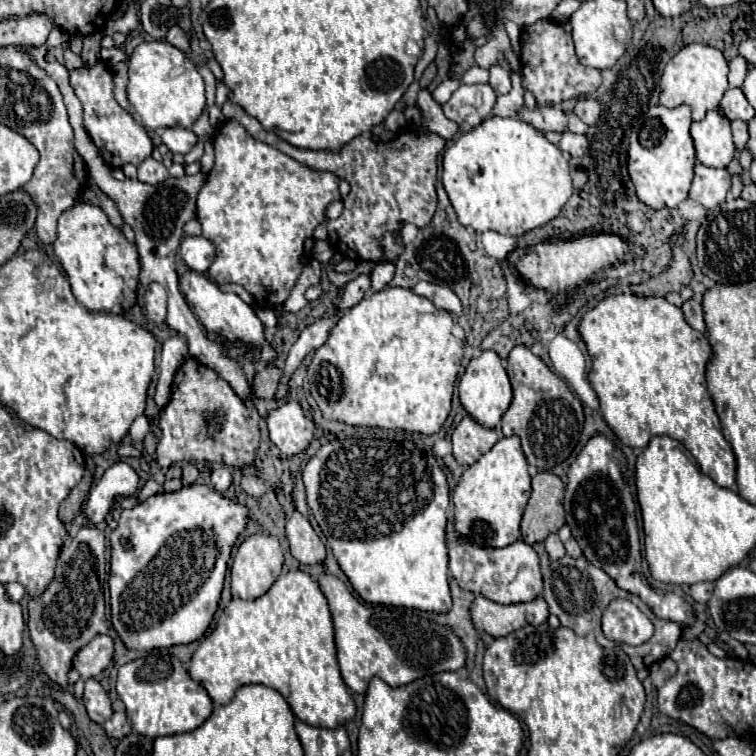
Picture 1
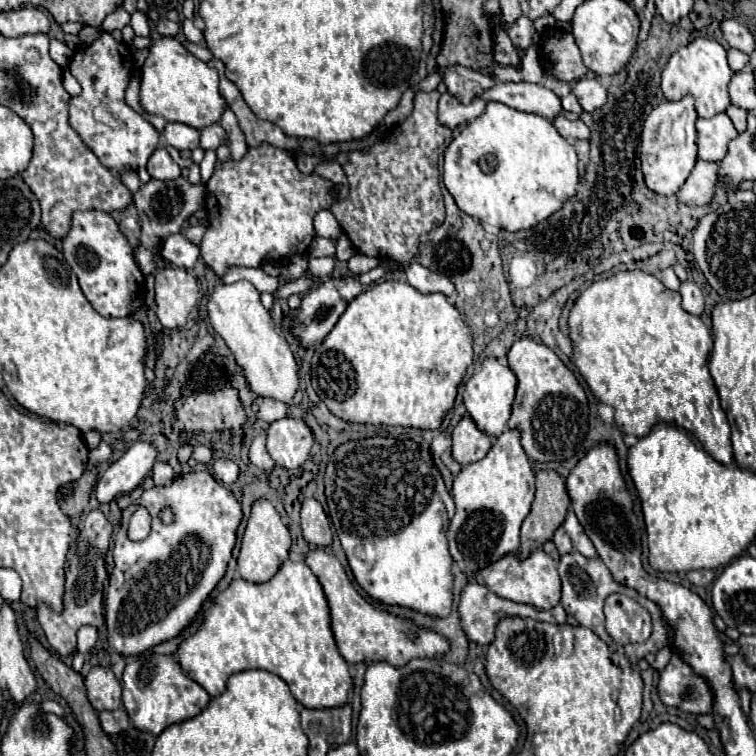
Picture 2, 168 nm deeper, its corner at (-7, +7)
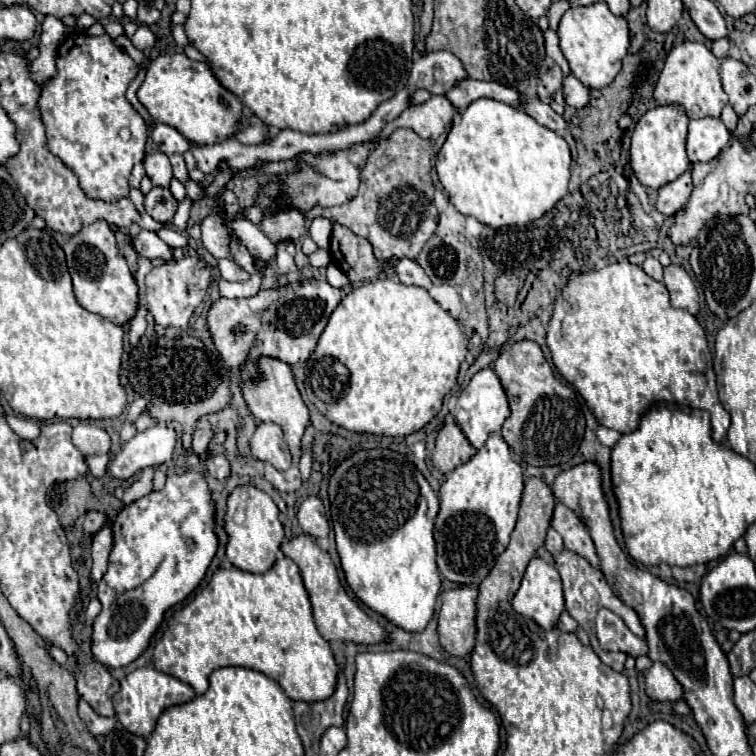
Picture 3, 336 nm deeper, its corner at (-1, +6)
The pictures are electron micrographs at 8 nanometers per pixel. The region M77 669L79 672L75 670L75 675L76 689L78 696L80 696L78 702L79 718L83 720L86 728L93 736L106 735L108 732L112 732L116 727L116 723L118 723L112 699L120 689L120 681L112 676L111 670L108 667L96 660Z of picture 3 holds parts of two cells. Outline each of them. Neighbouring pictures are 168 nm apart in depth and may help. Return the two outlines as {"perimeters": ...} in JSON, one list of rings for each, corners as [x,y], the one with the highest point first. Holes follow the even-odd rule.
{"perimeters":[[[[96,660],[89,664],[85,664],[84,666],[80,666],[77,669],[79,672],[75,670],[76,689],[80,699],[87,702],[87,704],[101,716],[116,716],[112,699],[120,689],[120,681],[112,676],[111,670]]],[[[79,699],[78,704],[79,718],[83,720],[86,728],[88,728],[90,734],[93,734],[93,736],[106,735],[108,732],[112,732],[116,727],[116,723],[118,723],[116,716],[101,716],[95,712],[87,702],[83,701],[83,699]]]]}

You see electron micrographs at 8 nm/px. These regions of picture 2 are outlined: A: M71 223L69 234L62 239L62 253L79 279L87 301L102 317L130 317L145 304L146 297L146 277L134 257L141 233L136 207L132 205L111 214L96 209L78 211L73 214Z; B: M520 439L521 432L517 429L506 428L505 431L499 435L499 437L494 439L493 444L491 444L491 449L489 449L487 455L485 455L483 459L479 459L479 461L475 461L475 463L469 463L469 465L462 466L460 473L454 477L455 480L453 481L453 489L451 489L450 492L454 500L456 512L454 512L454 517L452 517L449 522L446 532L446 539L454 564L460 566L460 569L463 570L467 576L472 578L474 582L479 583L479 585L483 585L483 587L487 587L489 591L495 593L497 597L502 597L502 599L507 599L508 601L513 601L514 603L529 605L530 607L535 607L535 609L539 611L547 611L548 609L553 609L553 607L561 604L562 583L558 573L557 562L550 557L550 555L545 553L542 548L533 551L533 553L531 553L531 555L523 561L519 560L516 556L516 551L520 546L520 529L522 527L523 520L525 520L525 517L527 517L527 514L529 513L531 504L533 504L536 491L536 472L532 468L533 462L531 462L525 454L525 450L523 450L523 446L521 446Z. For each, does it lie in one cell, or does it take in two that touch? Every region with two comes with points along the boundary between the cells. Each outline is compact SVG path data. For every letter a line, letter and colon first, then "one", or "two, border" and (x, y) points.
A: two, border (109, 214), (121, 233), (134, 253)
B: two, border (515, 554), (510, 553), (491, 562), (471, 577)

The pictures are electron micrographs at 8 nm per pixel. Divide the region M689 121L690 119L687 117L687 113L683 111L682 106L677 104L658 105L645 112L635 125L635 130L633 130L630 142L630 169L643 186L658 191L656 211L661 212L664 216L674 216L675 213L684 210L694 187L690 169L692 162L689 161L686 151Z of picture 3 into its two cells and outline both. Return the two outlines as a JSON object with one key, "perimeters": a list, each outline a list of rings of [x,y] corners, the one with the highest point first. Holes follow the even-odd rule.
{"perimeters":[[[[677,104],[658,105],[645,112],[635,125],[630,142],[630,169],[643,186],[659,191],[692,167],[686,151],[690,119]]],[[[687,169],[677,180],[664,184],[659,188],[656,197],[656,211],[664,216],[674,216],[684,210],[694,187],[691,169]]]]}

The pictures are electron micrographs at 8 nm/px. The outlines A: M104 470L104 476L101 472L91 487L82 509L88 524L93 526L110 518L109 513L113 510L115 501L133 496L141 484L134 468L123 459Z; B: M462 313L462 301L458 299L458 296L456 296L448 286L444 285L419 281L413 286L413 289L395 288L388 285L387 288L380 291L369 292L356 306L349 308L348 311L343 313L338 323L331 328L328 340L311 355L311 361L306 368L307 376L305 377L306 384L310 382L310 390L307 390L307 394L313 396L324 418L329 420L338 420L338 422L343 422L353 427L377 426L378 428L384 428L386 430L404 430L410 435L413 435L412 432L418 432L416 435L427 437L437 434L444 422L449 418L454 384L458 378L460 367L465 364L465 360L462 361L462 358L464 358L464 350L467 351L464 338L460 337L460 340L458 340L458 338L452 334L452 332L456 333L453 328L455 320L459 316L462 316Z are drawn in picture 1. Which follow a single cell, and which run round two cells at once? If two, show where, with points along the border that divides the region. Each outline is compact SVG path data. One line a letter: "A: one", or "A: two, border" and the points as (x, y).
A: one
B: two, border (411, 291), (429, 299), (439, 309), (445, 309), (455, 318)

